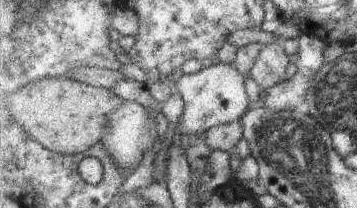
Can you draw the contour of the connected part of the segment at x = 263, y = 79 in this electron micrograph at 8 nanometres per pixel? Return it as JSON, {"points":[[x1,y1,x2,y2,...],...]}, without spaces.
{"points":[[281,43,263,46,263,49,253,66,251,77,261,90,272,88,287,80,289,55,283,50]]}

